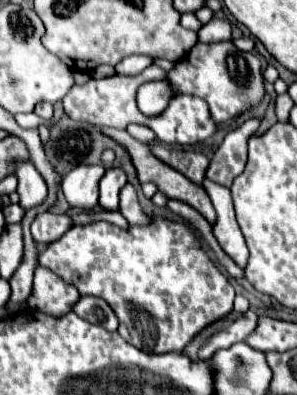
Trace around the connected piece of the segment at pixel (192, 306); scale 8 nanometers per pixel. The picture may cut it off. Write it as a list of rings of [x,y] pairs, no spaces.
[[[155,219],[153,225],[147,225],[147,227],[129,227],[129,231],[123,231],[123,229],[119,229],[117,225],[111,225],[111,223],[107,223],[107,221],[95,221],[95,223],[89,223],[89,225],[73,225],[61,239],[49,243],[47,249],[41,249],[41,251],[37,253],[37,267],[45,267],[45,269],[57,273],[57,277],[61,277],[65,283],[73,285],[73,287],[79,291],[79,295],[93,295],[93,297],[105,299],[105,301],[113,307],[113,311],[117,313],[117,317],[119,317],[119,335],[121,335],[127,343],[135,345],[137,349],[141,349],[141,351],[145,351],[145,353],[183,351],[183,349],[191,343],[191,339],[193,339],[195,335],[199,335],[207,325],[223,319],[225,315],[229,315],[229,313],[233,311],[235,291],[233,291],[231,283],[227,281],[227,277],[221,275],[221,271],[213,265],[213,261],[201,251],[201,247],[199,247],[199,243],[195,241],[191,229],[187,229],[187,227],[181,225],[181,223],[171,223],[171,221],[165,221],[165,219]]]

